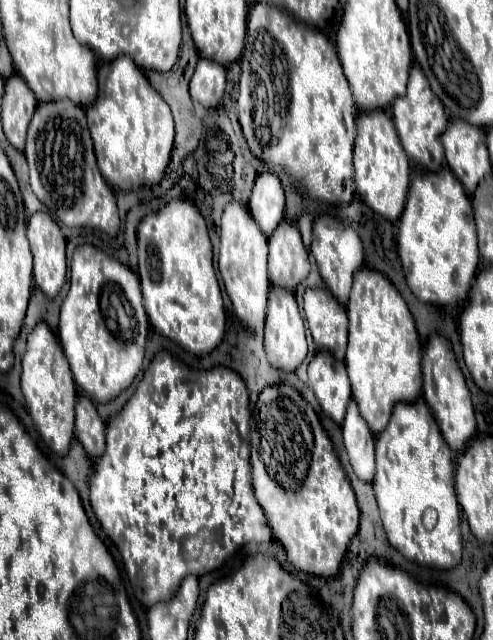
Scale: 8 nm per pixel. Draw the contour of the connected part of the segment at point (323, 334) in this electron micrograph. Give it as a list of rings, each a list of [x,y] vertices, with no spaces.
[[[308,289],[304,293],[304,315],[314,345],[342,361],[348,343],[346,309],[326,289]]]

